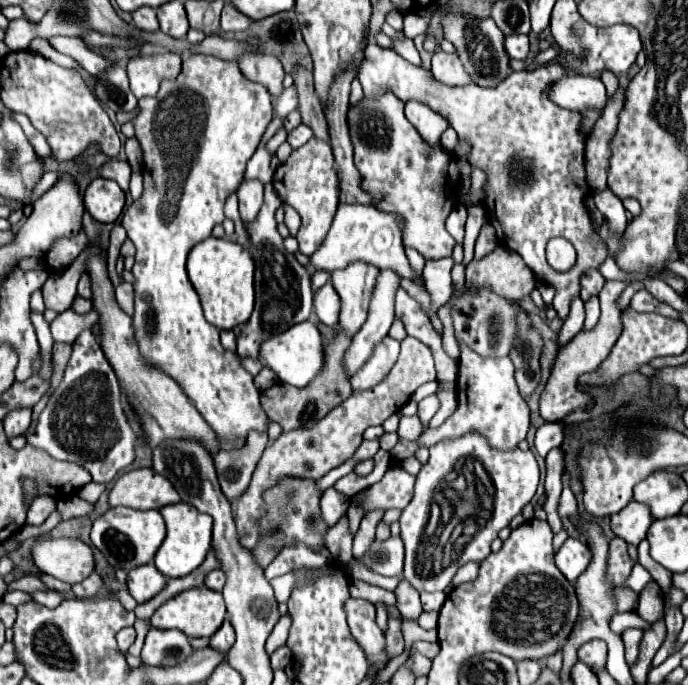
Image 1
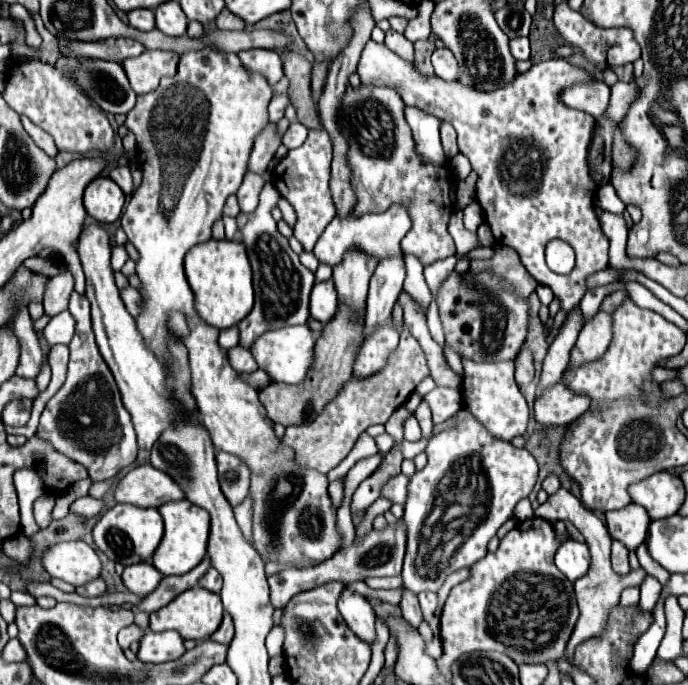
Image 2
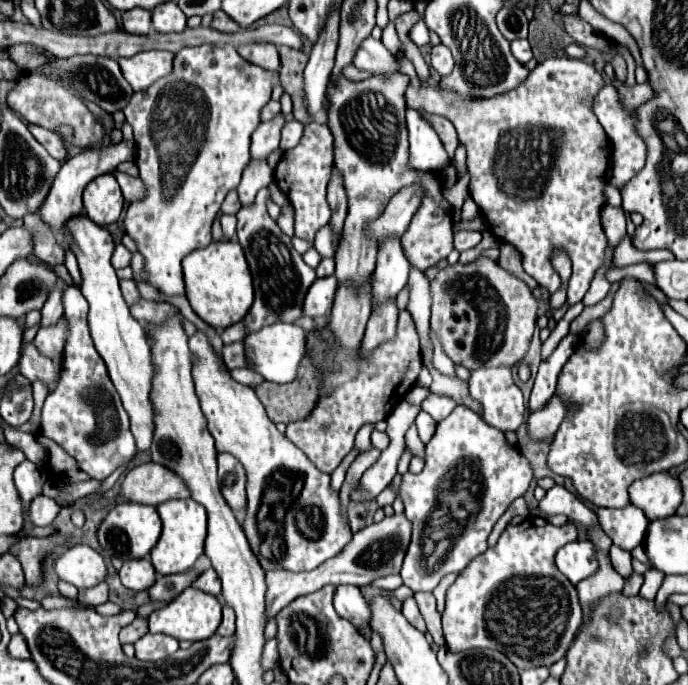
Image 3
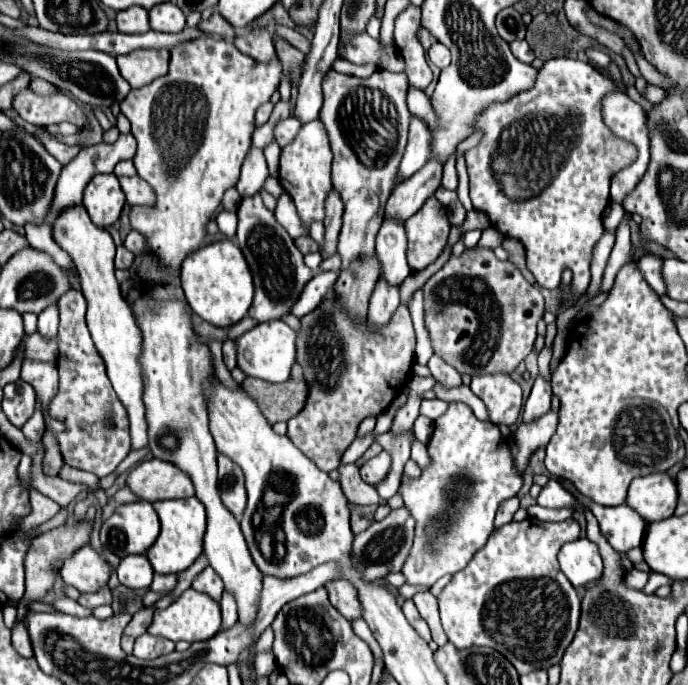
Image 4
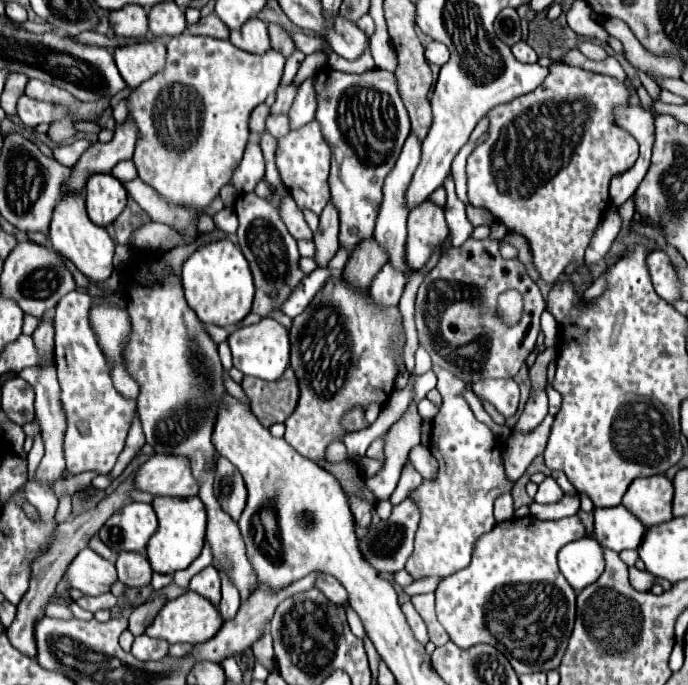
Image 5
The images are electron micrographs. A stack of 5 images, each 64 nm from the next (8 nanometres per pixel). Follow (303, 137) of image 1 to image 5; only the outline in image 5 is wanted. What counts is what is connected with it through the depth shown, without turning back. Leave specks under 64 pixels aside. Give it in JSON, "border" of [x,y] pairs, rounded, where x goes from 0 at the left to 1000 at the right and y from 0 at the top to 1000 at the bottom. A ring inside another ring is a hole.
{"border":[[[392,166],[390,175],[387,175],[387,190],[401,201],[413,201],[419,193],[422,193],[422,178],[419,178],[419,169],[413,166]]]}

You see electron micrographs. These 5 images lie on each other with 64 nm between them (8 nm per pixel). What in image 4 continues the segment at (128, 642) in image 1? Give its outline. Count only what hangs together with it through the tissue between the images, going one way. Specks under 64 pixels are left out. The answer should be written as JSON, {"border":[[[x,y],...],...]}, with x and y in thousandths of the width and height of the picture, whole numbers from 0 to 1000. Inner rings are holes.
{"border":[[[203,888],[203,891],[192,899],[189,911],[180,917],[180,928],[189,928],[189,931],[206,928],[206,926],[215,920],[218,908],[221,908],[221,896],[224,896],[224,888]]]}

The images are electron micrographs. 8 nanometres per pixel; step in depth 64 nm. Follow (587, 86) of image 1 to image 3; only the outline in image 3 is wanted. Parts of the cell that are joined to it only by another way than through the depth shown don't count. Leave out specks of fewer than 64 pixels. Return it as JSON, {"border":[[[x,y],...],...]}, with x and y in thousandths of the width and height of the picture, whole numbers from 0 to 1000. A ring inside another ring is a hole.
{"border":[[[881,123],[869,137],[866,143],[858,149],[866,172],[872,175],[875,187],[881,190],[887,207],[890,207],[890,260],[887,260],[887,269],[910,269],[916,260],[922,260],[922,254],[936,242],[936,234],[939,234],[939,213],[936,207],[930,207],[924,190],[922,190],[922,178],[919,178],[919,166],[916,161],[904,158],[898,152],[898,137],[895,137],[895,128],[890,123]]]}

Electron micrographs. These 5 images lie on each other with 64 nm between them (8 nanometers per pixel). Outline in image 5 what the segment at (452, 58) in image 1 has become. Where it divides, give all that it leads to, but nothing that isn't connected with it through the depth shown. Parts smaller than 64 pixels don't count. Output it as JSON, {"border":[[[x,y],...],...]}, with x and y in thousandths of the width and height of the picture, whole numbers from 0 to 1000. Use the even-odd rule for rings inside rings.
{"border":[[[625,61],[625,64],[619,67],[619,88],[622,88],[622,91],[628,91],[628,93],[634,93],[634,96],[645,96],[645,93],[651,91],[651,85],[654,85],[654,76],[651,76],[651,70],[648,70],[645,64],[640,64],[640,61]]]}

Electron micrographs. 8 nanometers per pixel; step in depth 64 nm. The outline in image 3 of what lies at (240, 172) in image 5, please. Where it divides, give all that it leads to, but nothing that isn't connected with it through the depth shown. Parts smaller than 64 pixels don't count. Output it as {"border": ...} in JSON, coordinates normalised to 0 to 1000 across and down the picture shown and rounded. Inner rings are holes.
{"border":[[[363,234],[363,239],[358,242],[358,248],[352,254],[352,266],[346,272],[346,286],[349,286],[352,301],[363,301],[363,295],[372,289],[375,277],[381,272],[390,272],[395,263],[398,263],[398,254],[390,239]]]}

